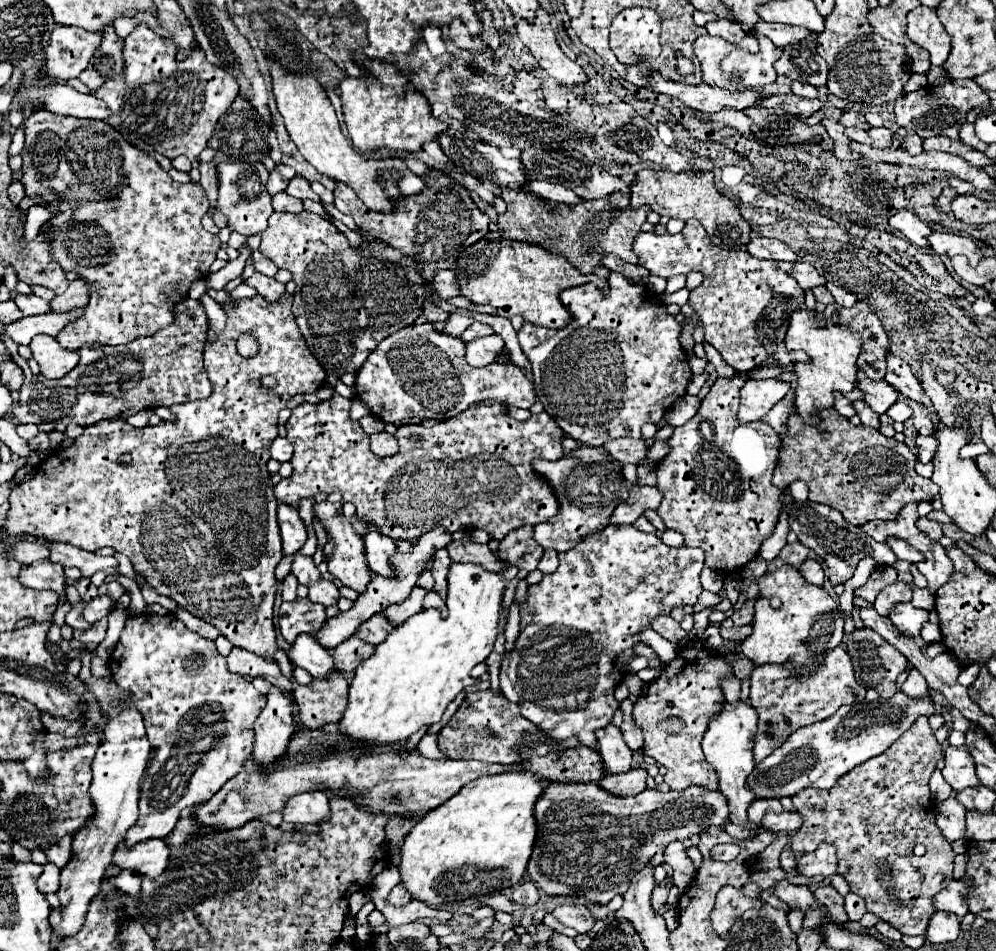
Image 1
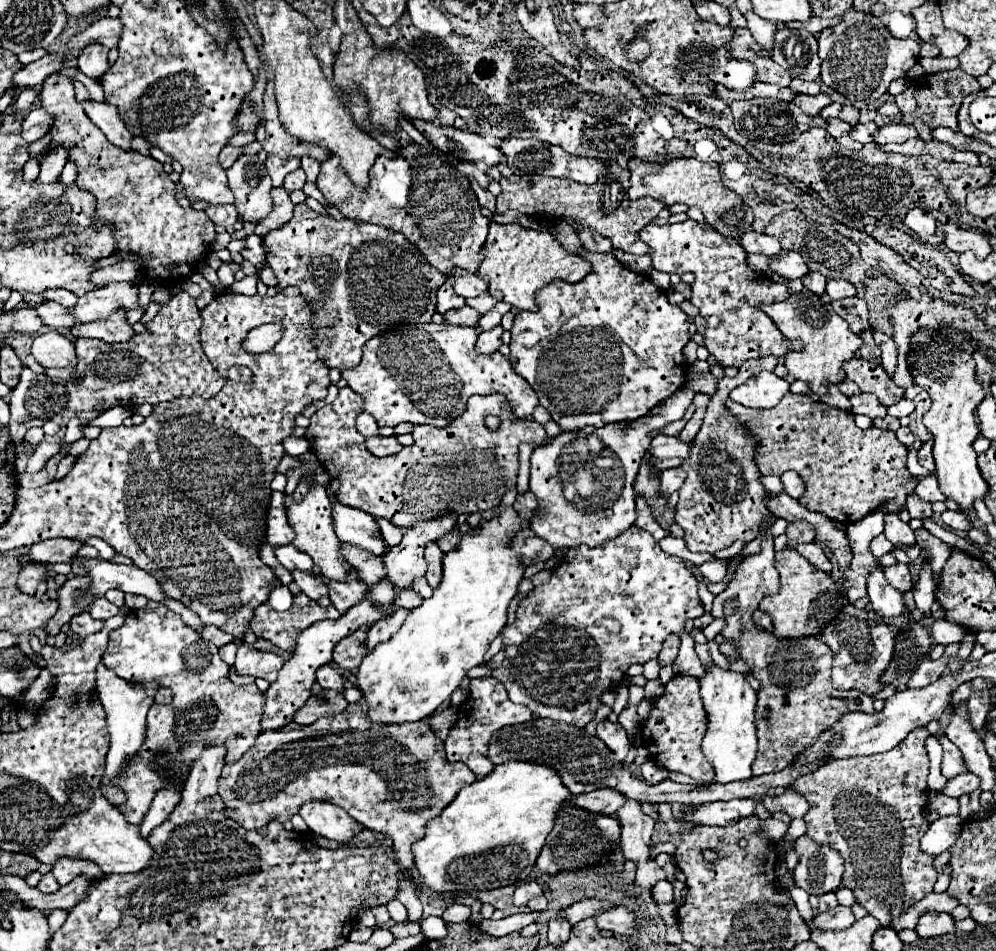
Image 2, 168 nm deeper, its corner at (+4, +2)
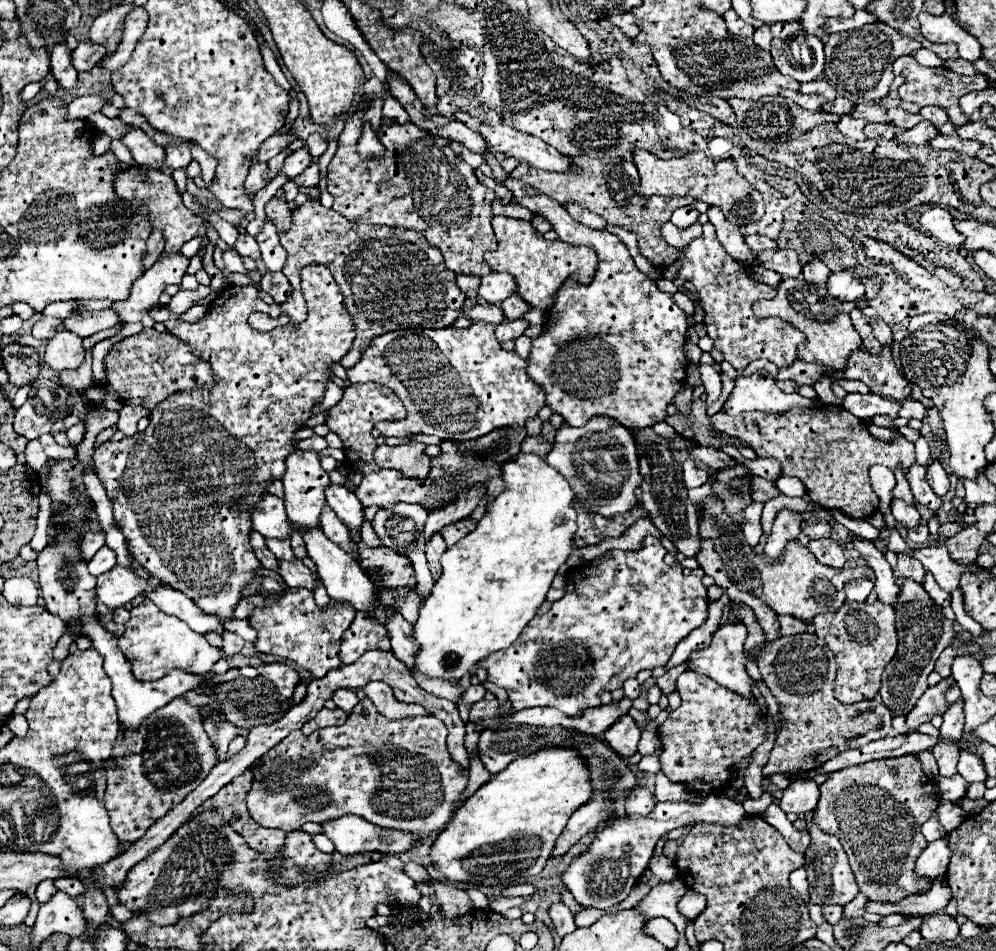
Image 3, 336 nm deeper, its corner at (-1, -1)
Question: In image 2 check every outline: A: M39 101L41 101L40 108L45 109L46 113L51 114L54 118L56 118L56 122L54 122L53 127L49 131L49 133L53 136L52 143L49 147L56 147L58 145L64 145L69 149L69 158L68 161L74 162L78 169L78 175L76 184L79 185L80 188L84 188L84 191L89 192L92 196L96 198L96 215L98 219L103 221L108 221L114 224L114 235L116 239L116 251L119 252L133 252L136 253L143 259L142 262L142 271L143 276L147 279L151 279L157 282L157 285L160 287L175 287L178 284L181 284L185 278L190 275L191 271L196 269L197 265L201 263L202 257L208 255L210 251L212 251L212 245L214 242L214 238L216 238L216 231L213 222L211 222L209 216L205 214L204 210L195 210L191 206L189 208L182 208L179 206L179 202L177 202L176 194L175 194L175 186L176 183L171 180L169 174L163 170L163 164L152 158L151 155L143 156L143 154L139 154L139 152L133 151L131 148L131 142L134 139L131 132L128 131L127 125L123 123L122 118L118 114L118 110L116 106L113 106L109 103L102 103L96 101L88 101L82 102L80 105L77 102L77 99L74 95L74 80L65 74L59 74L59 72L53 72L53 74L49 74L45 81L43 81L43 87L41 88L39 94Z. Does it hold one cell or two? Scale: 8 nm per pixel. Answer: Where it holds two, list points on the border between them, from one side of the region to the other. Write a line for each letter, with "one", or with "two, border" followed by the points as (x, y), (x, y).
A: two, border (82, 105), (81, 107), (88, 119), (112, 143), (122, 149), (132, 151)

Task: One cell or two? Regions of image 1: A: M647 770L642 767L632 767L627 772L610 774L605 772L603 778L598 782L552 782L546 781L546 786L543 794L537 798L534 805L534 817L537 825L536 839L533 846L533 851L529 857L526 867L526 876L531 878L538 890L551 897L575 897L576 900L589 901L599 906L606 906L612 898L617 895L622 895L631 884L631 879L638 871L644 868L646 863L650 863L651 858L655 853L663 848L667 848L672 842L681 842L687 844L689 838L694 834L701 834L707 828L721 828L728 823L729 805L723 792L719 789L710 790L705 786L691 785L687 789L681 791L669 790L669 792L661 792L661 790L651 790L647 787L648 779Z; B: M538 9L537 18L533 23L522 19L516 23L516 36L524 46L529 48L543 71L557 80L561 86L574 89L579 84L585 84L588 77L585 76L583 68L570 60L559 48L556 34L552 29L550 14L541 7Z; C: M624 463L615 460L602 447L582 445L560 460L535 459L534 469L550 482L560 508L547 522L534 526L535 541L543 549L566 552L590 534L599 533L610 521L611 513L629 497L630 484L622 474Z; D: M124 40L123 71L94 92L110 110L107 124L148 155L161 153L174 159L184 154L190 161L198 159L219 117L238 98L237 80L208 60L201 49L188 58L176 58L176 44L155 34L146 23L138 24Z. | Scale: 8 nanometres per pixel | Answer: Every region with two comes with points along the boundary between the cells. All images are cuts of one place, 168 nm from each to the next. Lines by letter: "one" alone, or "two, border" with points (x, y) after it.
A: two, border (598, 782), (609, 792), (620, 795), (638, 793), (647, 788)
B: one
C: one
D: one

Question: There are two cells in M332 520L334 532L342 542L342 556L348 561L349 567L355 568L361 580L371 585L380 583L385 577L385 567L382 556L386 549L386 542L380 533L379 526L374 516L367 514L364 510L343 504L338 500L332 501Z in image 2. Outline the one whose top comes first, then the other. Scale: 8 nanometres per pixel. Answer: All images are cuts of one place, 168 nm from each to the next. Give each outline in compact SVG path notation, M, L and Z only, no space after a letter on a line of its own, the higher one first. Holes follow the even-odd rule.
M336 499L332 501L332 520L339 541L359 547L375 557L384 556L387 544L374 516Z
M342 543L342 556L347 559L349 567L355 568L358 576L369 587L384 579L385 567L382 557L375 557L370 552L348 543Z

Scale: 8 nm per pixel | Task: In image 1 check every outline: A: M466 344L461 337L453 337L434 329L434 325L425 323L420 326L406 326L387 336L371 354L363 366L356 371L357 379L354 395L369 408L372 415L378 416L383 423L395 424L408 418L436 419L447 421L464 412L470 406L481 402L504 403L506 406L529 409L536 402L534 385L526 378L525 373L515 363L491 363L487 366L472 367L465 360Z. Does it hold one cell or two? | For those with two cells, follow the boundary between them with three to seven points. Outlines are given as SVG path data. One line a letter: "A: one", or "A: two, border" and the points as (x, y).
A: one

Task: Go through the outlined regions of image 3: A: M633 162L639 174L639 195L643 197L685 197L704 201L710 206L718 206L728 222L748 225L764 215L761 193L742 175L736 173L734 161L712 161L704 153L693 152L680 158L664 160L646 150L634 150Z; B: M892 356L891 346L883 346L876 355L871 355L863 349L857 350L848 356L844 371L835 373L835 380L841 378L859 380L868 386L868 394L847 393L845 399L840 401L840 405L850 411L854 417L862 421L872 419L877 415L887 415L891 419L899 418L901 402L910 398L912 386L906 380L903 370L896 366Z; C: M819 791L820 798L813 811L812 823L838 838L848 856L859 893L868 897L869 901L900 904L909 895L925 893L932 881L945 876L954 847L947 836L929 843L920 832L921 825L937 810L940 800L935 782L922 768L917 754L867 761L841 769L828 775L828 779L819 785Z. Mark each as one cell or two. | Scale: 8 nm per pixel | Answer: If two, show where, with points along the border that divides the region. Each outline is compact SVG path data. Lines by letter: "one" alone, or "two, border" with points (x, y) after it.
A: one
B: two, border (869, 393), (881, 394), (900, 402)
C: two, border (928, 841), (917, 857), (914, 869), (921, 876), (927, 877), (931, 881)

